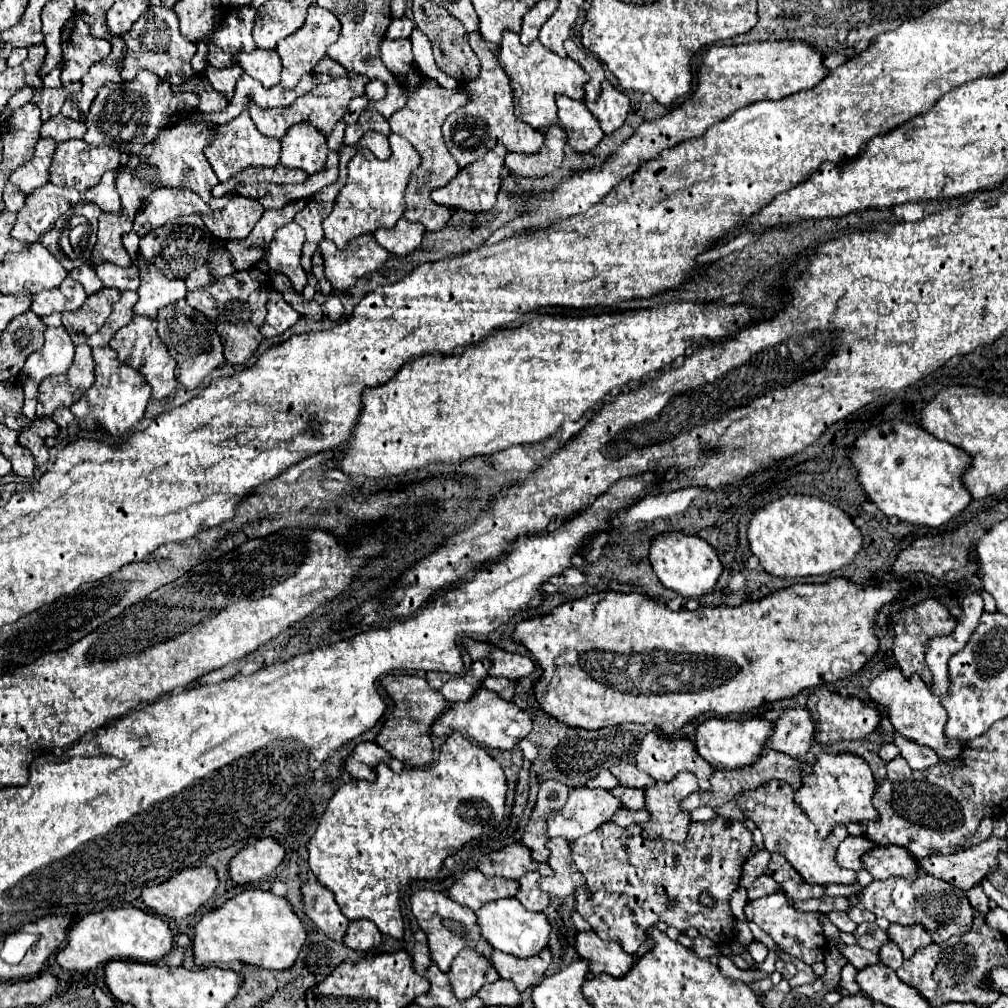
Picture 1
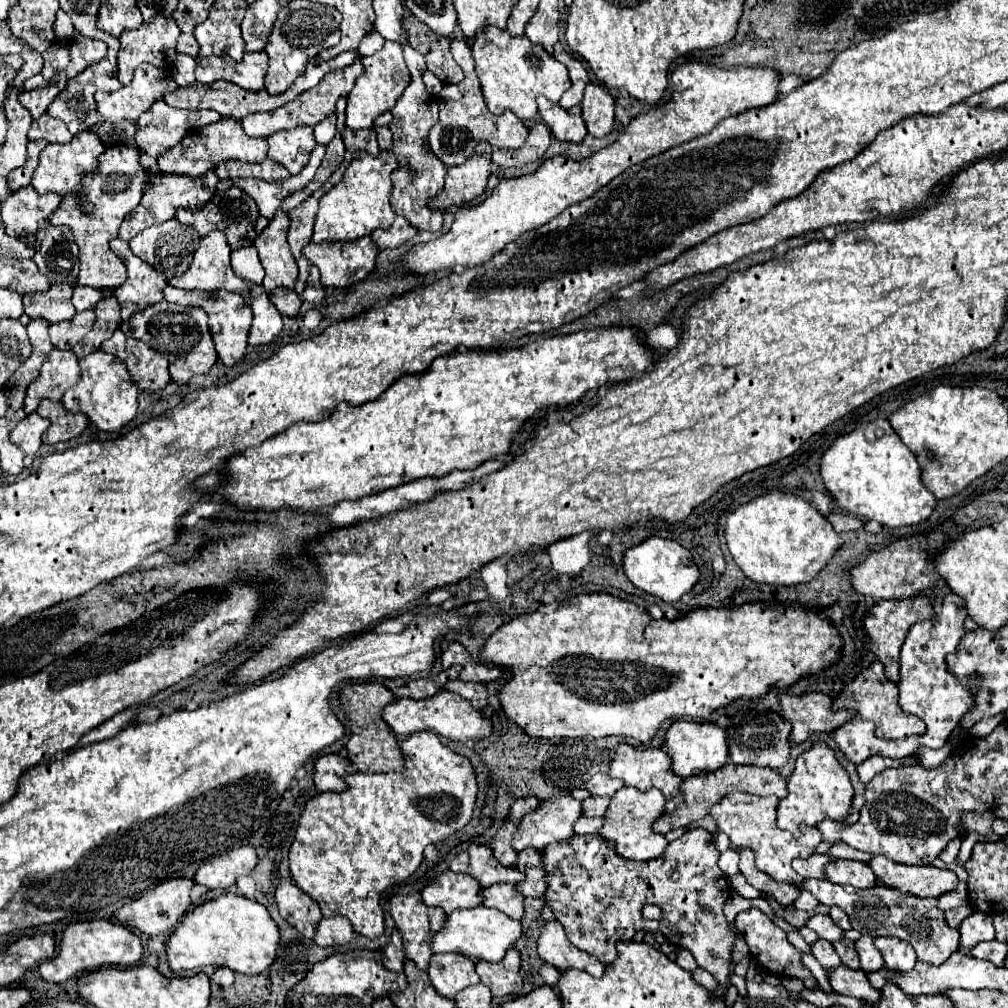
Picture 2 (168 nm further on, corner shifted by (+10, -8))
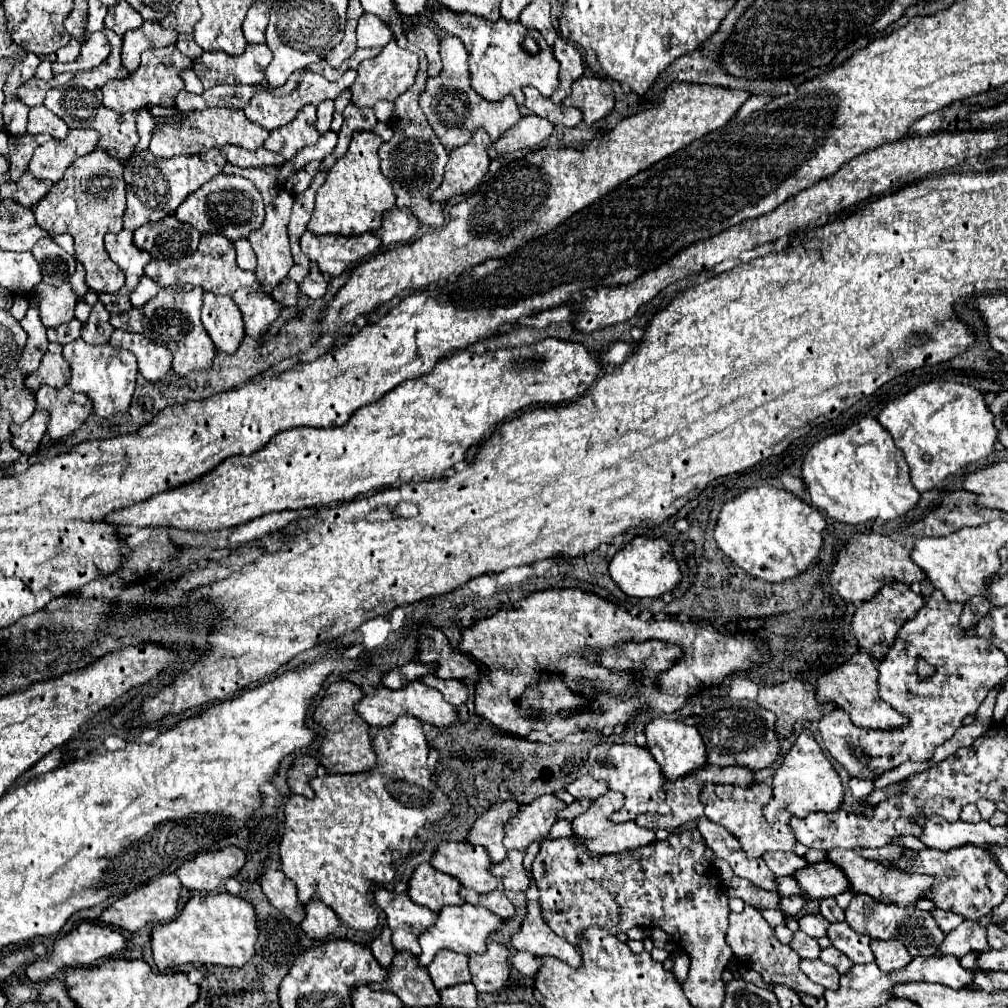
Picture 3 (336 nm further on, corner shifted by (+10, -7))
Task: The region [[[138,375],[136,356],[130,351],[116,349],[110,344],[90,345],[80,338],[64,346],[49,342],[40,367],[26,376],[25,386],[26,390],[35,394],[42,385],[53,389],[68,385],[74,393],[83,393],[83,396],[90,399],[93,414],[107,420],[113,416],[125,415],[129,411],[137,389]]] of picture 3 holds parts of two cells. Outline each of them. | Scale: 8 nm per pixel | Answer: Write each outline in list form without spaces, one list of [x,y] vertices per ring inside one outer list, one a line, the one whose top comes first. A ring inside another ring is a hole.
[[[80,338],[63,346],[63,356],[71,369],[68,387],[74,393],[83,393],[83,396],[90,399],[93,414],[107,420],[113,416],[125,415],[129,411],[139,375],[136,356],[133,353],[116,349],[110,344],[90,345]]]
[[[49,342],[40,367],[26,376],[25,386],[26,390],[30,390],[32,394],[35,394],[38,392],[38,389],[41,389],[42,385],[60,389],[68,385],[70,378],[71,369],[64,359],[63,346]]]

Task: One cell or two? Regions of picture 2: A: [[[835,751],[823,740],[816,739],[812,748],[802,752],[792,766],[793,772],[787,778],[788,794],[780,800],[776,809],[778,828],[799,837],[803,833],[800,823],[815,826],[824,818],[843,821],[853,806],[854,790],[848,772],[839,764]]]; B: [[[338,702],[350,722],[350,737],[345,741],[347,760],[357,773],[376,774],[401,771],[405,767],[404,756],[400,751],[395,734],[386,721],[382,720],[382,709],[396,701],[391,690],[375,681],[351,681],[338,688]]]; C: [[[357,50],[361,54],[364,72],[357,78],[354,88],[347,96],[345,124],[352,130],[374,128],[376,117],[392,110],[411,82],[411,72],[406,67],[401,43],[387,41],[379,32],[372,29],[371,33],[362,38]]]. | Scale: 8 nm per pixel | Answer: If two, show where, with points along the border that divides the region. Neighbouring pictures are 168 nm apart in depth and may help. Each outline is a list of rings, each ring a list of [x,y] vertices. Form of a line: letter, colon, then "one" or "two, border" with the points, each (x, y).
A: one
B: one
C: two, border (387, 41), (376, 51), (361, 57)

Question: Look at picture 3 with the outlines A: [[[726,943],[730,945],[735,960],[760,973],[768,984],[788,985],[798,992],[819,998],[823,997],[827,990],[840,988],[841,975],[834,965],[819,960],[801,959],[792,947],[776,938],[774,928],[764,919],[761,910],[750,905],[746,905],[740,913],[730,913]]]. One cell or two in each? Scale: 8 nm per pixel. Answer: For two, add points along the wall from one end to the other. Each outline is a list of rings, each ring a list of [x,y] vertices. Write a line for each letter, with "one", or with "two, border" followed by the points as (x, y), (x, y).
A: two, border (801, 959), (799, 967), (826, 990)

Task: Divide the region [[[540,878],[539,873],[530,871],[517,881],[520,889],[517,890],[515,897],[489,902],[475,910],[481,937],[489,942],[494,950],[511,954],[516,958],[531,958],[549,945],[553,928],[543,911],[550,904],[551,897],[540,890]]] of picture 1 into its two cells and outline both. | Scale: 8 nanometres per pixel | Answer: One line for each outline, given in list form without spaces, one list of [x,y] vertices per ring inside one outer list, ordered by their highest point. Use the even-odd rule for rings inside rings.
[[[530,871],[517,881],[520,889],[517,890],[515,898],[531,912],[543,912],[550,904],[551,897],[543,890],[540,890],[540,878],[539,873]]]
[[[515,897],[489,902],[475,910],[475,913],[480,924],[481,937],[489,942],[494,950],[511,954],[516,958],[531,958],[547,948],[551,941],[553,928],[548,917],[543,912],[527,910]]]

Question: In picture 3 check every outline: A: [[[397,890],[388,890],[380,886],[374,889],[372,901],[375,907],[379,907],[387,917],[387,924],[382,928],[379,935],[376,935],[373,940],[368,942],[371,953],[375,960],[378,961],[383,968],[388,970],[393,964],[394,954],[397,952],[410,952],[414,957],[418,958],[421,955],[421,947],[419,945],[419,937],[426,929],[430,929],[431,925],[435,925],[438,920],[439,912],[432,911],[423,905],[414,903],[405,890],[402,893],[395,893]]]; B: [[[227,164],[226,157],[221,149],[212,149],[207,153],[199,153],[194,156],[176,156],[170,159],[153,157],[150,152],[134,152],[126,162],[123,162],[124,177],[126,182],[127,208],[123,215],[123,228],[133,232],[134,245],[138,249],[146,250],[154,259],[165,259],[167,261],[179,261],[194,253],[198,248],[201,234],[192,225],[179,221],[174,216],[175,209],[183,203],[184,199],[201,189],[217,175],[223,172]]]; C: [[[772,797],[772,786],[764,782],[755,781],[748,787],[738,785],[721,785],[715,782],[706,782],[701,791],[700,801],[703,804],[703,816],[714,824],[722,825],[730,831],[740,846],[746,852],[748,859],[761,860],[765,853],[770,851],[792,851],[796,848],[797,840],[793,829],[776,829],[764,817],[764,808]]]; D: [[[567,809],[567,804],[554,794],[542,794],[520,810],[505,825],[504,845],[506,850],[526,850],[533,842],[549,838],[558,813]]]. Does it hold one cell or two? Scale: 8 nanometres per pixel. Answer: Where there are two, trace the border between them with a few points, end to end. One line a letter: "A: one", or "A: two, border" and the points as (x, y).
A: two, border (386, 925), (391, 930), (391, 944), (397, 951)
B: two, border (173, 215), (169, 214), (155, 222), (143, 224), (133, 232)
C: one
D: one

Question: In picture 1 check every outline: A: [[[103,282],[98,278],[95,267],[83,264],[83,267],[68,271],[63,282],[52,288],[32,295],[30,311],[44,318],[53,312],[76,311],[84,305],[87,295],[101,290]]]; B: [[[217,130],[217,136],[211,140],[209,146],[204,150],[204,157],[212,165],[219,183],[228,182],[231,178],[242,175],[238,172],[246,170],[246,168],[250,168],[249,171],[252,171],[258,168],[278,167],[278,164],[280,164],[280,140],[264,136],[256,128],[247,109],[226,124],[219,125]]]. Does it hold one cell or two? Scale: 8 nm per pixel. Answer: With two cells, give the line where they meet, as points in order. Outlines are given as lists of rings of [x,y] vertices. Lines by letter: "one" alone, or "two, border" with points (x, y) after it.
A: two, border (68, 276), (74, 278), (79, 283), (86, 295)
B: one

